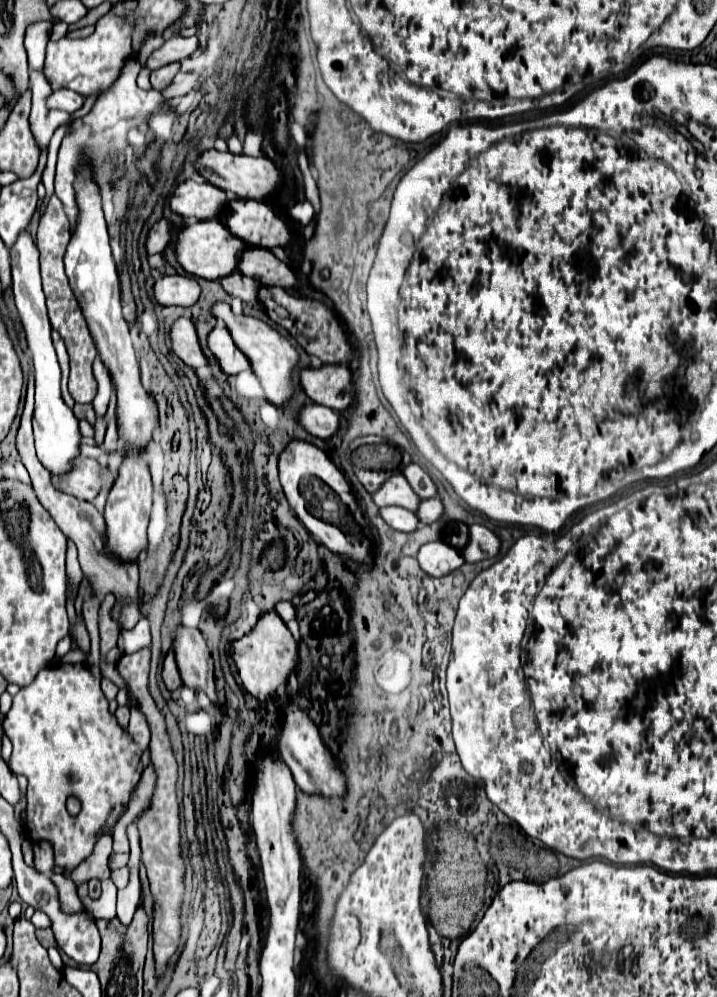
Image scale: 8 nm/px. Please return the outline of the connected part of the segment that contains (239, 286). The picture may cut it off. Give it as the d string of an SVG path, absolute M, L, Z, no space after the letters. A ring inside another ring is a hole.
M235 273L231 277L225 277L221 281L221 285L223 285L223 289L229 295L239 297L245 303L259 305L259 289L261 289L261 283L259 281L253 281L251 277L243 277L243 273Z

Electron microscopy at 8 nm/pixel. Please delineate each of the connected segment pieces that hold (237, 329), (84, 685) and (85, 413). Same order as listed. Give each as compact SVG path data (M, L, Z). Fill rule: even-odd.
M217 303L213 305L213 315L221 321L225 321L227 329L233 335L235 345L239 345L239 349L243 353L247 353L251 367L255 371L255 375L259 377L265 395L269 397L271 403L275 403L277 407L287 405L291 399L295 399L295 385L293 385L293 371L299 363L299 353L295 351L295 347L287 341L287 337L283 337L277 329L269 327L267 323L263 323L261 319L255 317L247 317L247 315L235 315L231 311L231 307L227 303Z
M83 663L41 669L35 681L13 697L13 707L7 713L3 727L13 743L13 755L9 761L11 771L27 775L29 779L25 833L35 843L51 843L55 849L55 865L63 869L65 877L69 877L73 869L93 853L103 835L113 835L113 827L107 827L111 809L117 805L123 809L129 807L143 773L141 749L131 739L129 731L117 723L115 715L109 711L109 701L103 695L97 677L85 669ZM69 795L75 795L81 801L81 813L77 817L71 817L65 809Z
M76 403L73 407L73 412L79 420L87 419L92 425L96 422L96 414L92 404Z

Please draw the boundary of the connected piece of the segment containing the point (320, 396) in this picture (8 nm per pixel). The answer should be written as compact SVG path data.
M323 365L321 369L301 371L305 393L319 405L345 411L355 401L353 373L347 365Z

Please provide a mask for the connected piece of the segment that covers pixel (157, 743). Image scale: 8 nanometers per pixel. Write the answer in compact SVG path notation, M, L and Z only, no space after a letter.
M141 649L133 655L123 655L117 663L119 673L129 685L129 693L137 697L141 711L145 713L151 725L151 761L157 771L157 789L151 801L151 807L141 815L137 821L141 833L141 849L143 849L143 863L147 867L151 895L155 901L155 919L153 919L153 951L155 951L155 971L157 979L165 975L167 961L177 953L181 945L181 909L183 909L183 895L185 895L185 851L181 847L181 817L179 817L179 801L177 801L177 761L173 755L171 739L165 725L165 715L157 709L155 699L149 691L149 663L151 651Z

